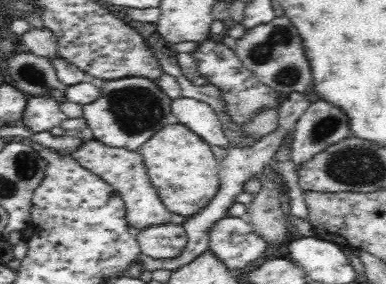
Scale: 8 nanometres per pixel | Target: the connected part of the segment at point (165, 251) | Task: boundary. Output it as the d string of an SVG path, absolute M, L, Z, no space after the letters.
M174 223L146 228L137 235L142 252L155 259L176 257L189 240L189 233Z

